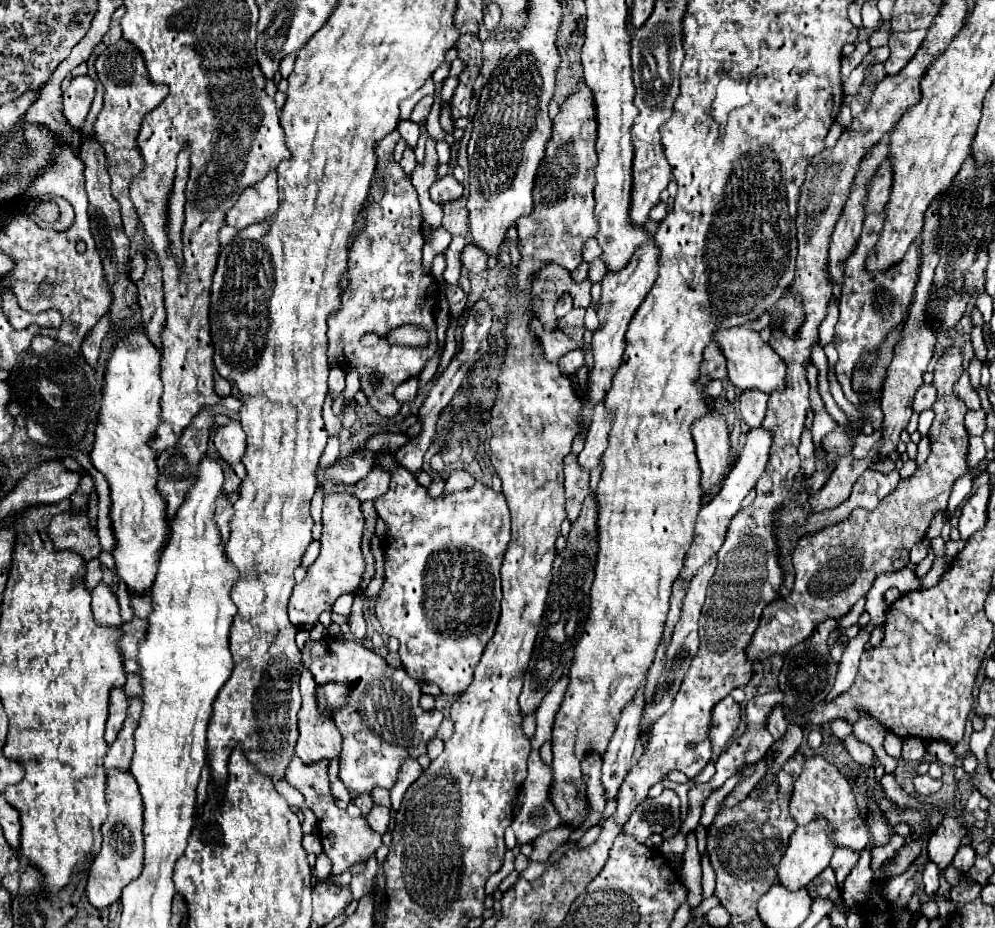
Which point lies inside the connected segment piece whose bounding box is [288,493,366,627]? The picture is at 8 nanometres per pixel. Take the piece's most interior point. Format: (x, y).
(339, 569)

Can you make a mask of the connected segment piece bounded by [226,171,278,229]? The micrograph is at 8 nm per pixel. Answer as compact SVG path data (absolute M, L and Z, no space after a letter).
M272 171L268 173L268 177L242 191L238 203L226 213L226 221L234 229L244 229L276 213L276 207L278 207L278 183L276 171Z

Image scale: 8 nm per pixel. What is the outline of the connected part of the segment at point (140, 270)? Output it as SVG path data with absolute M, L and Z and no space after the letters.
M140 251L140 253L136 253L134 259L132 259L132 281L134 281L134 283L140 281L140 277L144 275L144 271L146 271L146 257L144 257L144 253Z

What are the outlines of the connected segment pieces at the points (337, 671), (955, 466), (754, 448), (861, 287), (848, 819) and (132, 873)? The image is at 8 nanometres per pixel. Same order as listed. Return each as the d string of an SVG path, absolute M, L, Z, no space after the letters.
M326 637L322 641L308 641L302 651L302 663L312 671L314 681L318 685L336 681L336 683L344 683L344 685L352 687L348 705L334 713L334 723L344 737L344 747L342 747L342 755L340 755L340 779L346 785L346 789L352 795L372 793L372 789L376 789L376 787L392 789L396 785L402 761L408 757L418 759L420 755L426 753L426 745L436 735L444 715L436 709L424 711L418 705L418 699L422 695L420 683L414 681L412 677L408 677L408 673L402 667L398 667L398 669L390 667L390 677L388 677L388 663L384 661L384 657L376 655L374 651L366 649L364 645L360 645L356 641L336 641L332 637Z
M948 347L936 363L932 381L936 387L936 403L932 407L936 419L928 435L932 451L926 463L918 467L910 479L900 481L874 511L858 507L848 519L808 533L798 541L792 555L796 569L794 589L788 597L778 597L764 607L760 625L748 647L748 657L752 657L752 661L766 661L772 655L790 651L790 647L810 637L816 625L826 621L826 617L844 617L856 601L866 597L878 575L906 567L912 545L926 537L928 519L934 511L946 507L952 485L968 471L968 433L964 427L968 407L952 391L962 375L962 361L962 351L958 347Z
M756 427L756 429L750 429L746 433L746 443L744 447L740 449L740 455L738 455L738 461L734 463L734 469L728 473L726 481L724 481L724 487L722 491L698 513L698 519L696 519L696 531L694 531L694 539L692 539L692 545L688 549L688 555L684 559L684 569L680 571L682 575L678 577L676 585L672 587L672 597L670 597L670 613L668 613L668 619L666 619L666 625L664 625L664 637L656 649L656 661L652 663L652 669L648 673L648 683L646 683L646 703L652 701L652 695L656 691L656 679L660 677L660 673L664 671L664 663L666 663L666 647L672 639L672 631L674 631L674 625L678 623L678 617L680 617L680 607L682 607L682 599L686 595L686 587L690 583L690 579L696 575L696 571L710 559L718 553L718 549L722 547L724 543L724 537L726 537L726 531L728 531L728 525L730 525L730 519L738 513L740 509L740 503L744 501L744 497L750 493L750 489L754 489L756 481L760 479L760 475L764 473L766 469L766 463L768 463L768 457L770 457L770 447L772 447L772 433L768 433L768 429L764 427Z
M884 213L870 215L864 219L862 225L862 235L856 251L848 257L844 263L844 285L842 285L842 295L840 295L840 319L836 323L836 351L838 351L838 365L836 365L836 379L842 385L842 391L848 401L852 401L856 407L860 405L860 399L852 391L852 371L862 359L862 365L868 367L872 363L872 355L866 351L876 349L886 335L902 321L902 313L908 309L914 297L914 287L918 281L918 267L920 267L920 257L918 257L918 243L912 243L904 259L890 267L886 273L868 273L864 269L866 257L874 251L874 245L878 241L878 235L882 231L884 223Z
M816 755L816 757L806 759L804 771L794 783L790 813L798 825L808 825L810 821L816 821L818 817L826 819L828 825L836 829L836 847L846 847L846 849L860 853L870 843L870 833L868 833L866 821L862 819L860 809L856 807L856 799L854 799L850 783L824 757Z
M112 769L112 773L108 773L106 801L110 813L106 823L102 825L102 835L104 835L102 851L94 859L94 865L90 867L86 879L86 895L96 909L112 905L120 897L122 889L142 873L142 861L144 861L144 839L142 839L144 803L130 769Z

